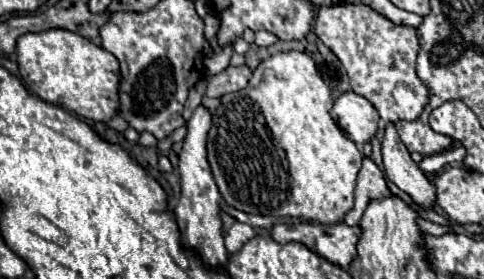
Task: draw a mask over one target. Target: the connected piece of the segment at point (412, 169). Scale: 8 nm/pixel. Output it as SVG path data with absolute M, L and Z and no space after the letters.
M387 124L385 128L383 164L387 178L407 192L423 210L431 210L437 204L437 194L433 194L433 180L411 160L411 154L401 142L393 124Z

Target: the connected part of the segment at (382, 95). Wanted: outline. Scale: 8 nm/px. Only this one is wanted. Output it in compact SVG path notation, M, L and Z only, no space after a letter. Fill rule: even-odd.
M335 4L319 8L313 30L345 66L353 92L365 96L379 110L383 122L411 122L421 116L425 102L429 102L429 90L415 72L419 52L415 28L397 26L365 4Z

